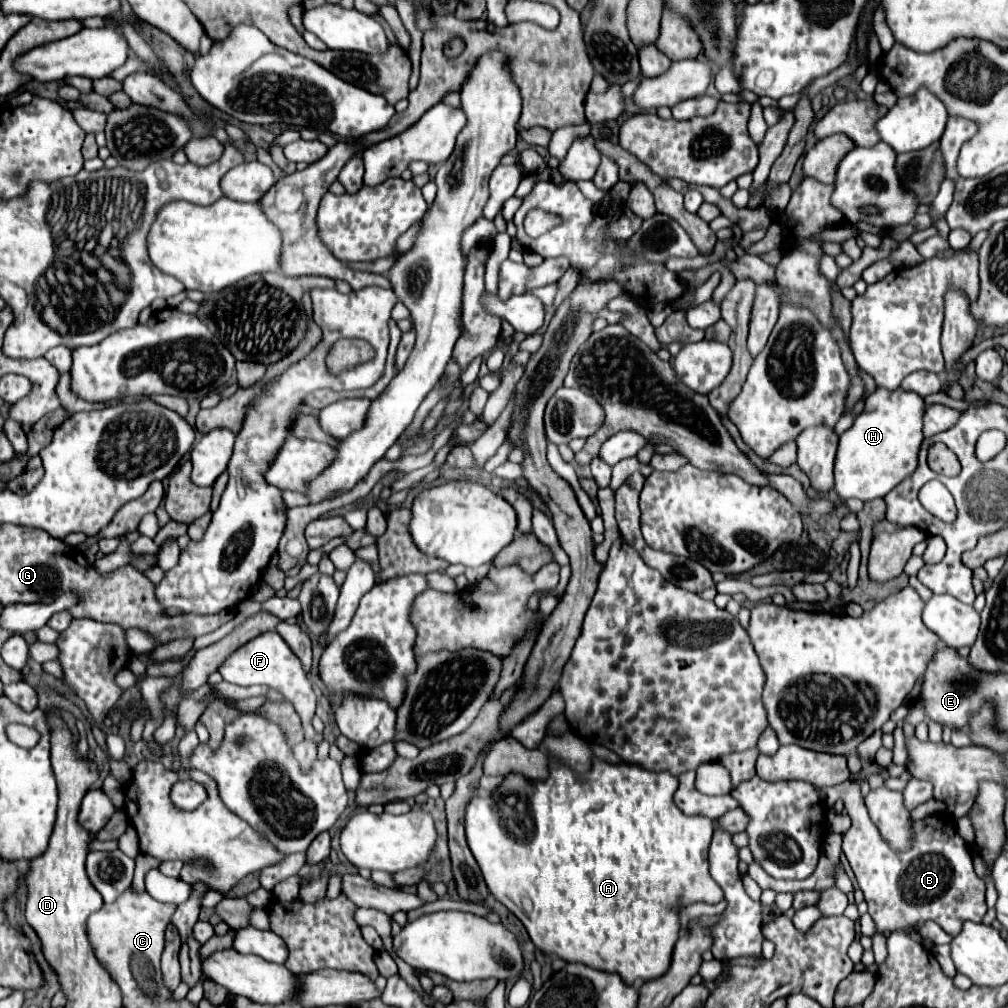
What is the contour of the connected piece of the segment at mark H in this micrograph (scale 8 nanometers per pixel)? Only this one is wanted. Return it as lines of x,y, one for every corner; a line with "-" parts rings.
877,388
867,400
855,424
841,434
835,458
835,494
841,500
859,498
863,502
887,496
917,466
917,452
923,442
921,416
925,402
901,388

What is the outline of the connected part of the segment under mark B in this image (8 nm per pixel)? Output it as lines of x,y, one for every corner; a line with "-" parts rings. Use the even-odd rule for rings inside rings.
847,780
839,786
819,788
819,798
823,798
825,804
843,800
845,810
851,816
851,828
843,834
843,852
855,872
859,888
865,894
869,914
877,928
877,932
871,936
877,966
887,958
883,930
909,928
917,922
935,920
947,934
957,936
965,920
983,920
987,912
985,884
977,878
969,846
957,834
955,820
949,814
931,814
913,822
913,846
909,850
893,850
869,818
861,796
861,786
857,782
-
937,820
943,824
943,828
931,828
931,824

